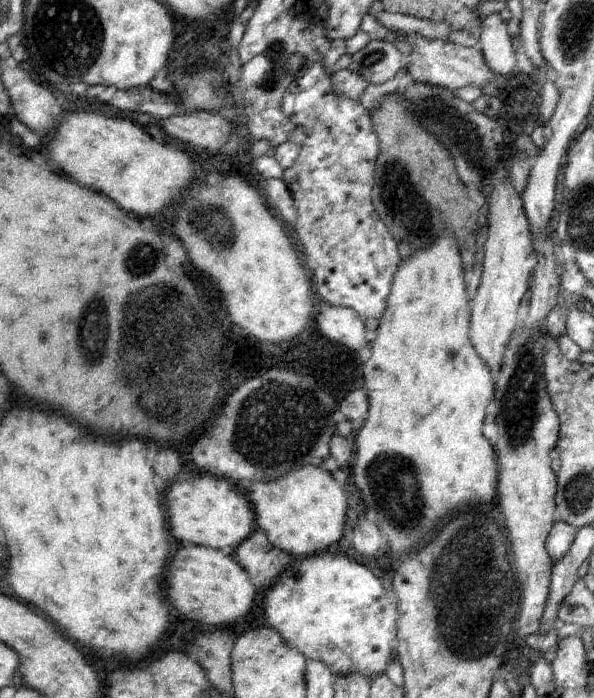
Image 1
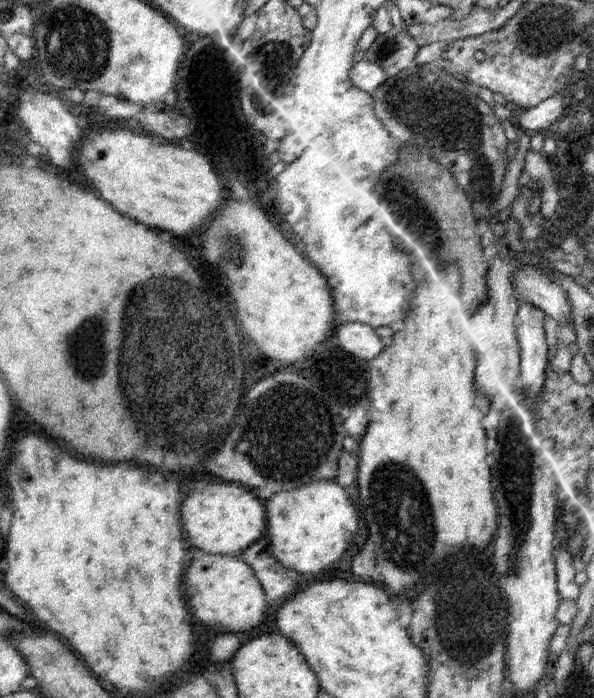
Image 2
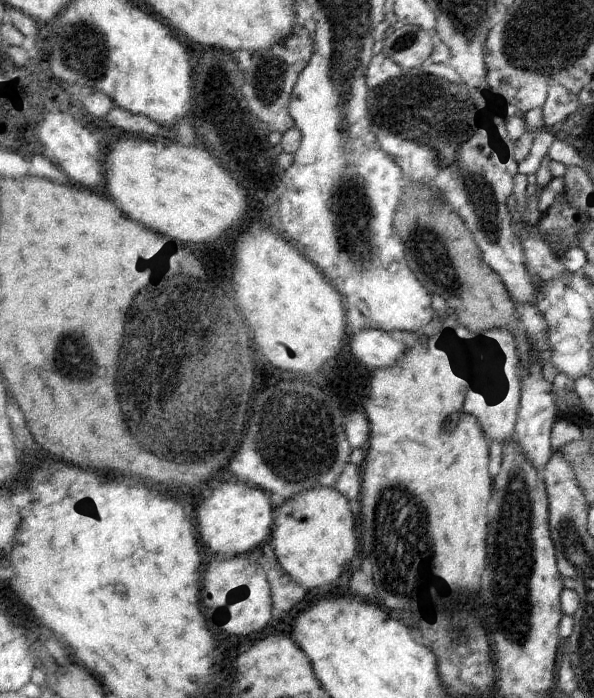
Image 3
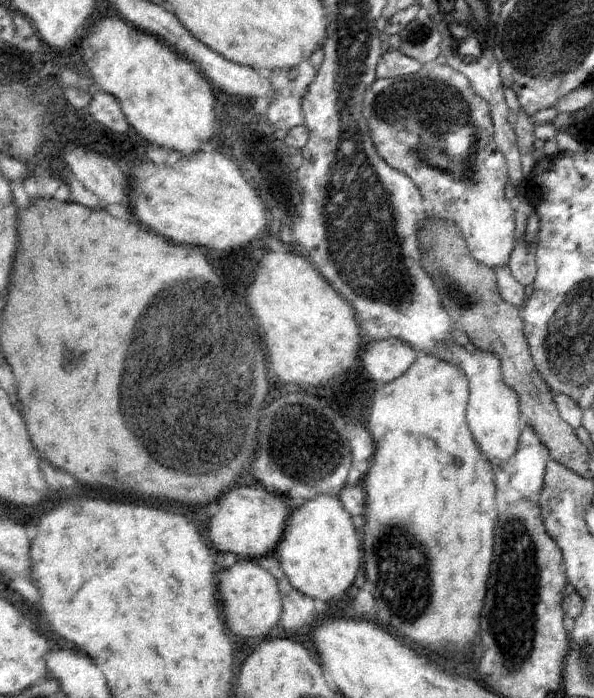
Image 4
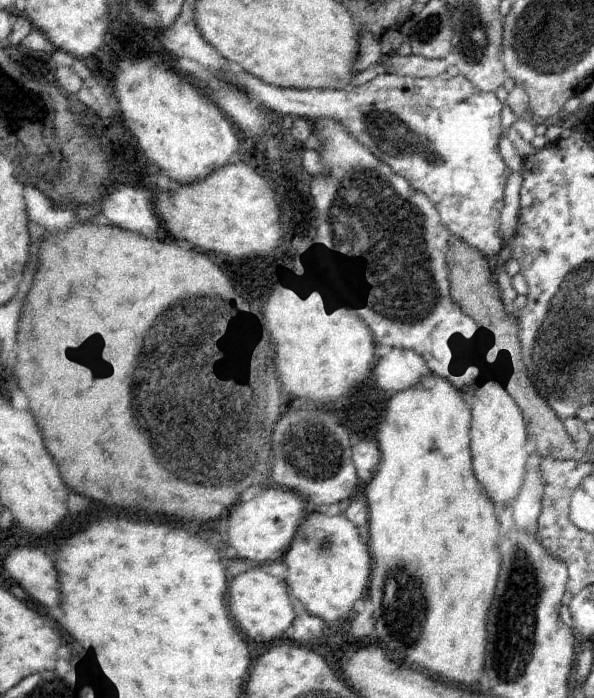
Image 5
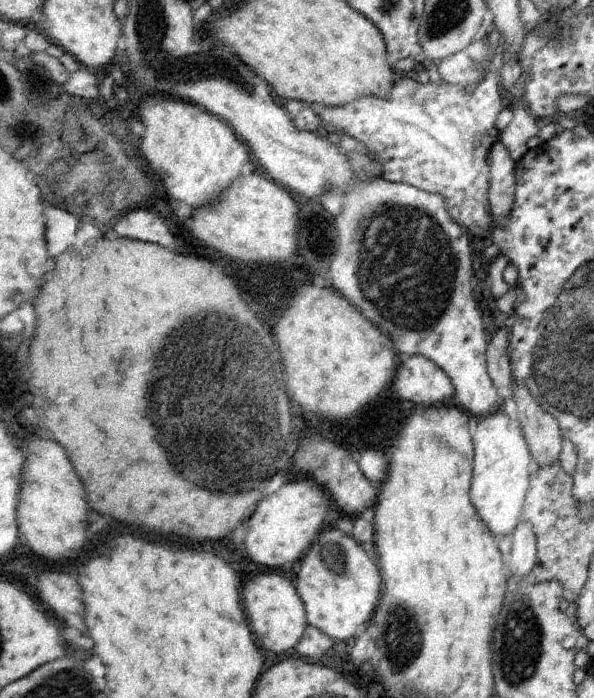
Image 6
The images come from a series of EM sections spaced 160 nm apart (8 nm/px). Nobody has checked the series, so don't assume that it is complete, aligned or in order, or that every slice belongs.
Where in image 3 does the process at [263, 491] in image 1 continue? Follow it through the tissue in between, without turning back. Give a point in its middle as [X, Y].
[315, 534]

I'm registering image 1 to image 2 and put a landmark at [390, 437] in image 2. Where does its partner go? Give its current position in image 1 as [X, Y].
[388, 434]

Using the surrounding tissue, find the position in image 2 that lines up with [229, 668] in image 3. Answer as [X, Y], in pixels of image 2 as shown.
[231, 671]

